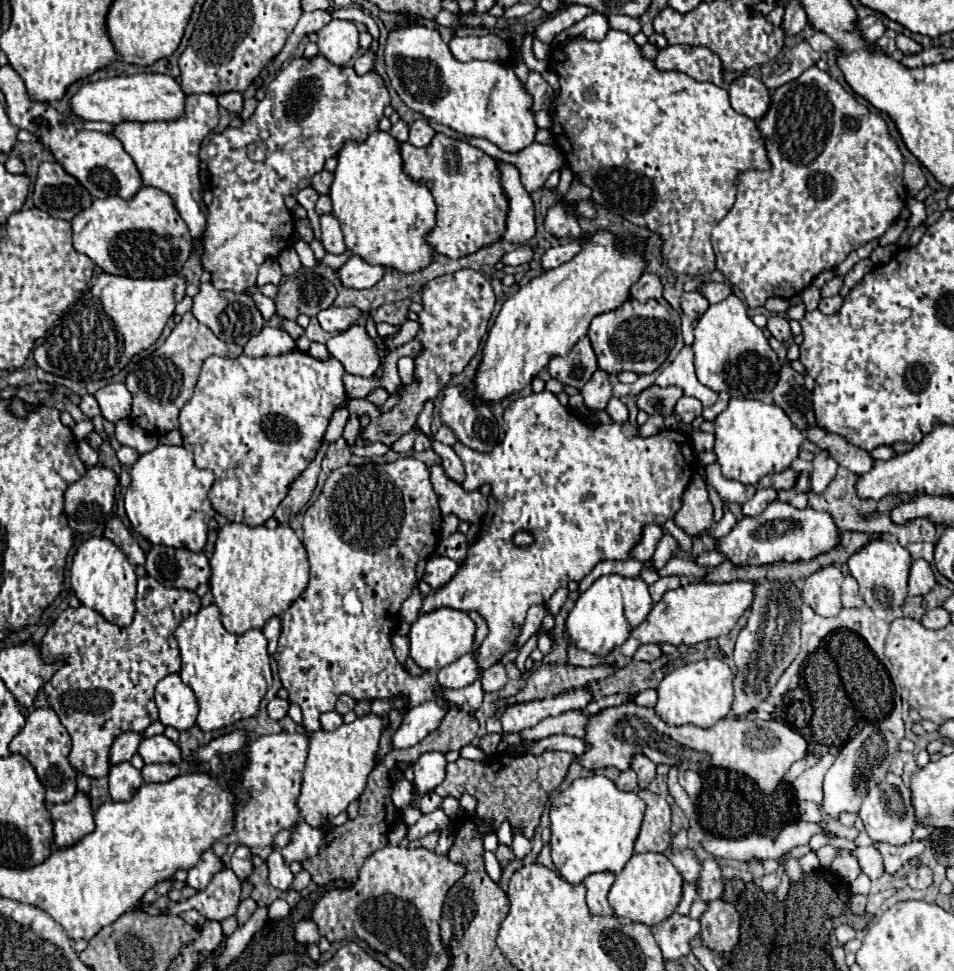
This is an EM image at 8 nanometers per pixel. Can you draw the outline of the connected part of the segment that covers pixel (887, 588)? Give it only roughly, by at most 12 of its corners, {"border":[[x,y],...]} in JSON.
{"border":[[887,538],[847,560],[873,610],[907,598],[911,554]]}

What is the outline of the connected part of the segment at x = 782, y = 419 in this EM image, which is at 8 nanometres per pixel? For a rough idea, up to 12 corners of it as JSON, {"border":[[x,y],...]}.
{"border":[[731,398],[713,420],[725,478],[757,484],[805,440],[777,404]]}

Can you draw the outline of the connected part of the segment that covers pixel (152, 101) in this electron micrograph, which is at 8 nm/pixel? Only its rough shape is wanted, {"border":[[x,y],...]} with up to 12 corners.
{"border":[[165,74],[87,82],[71,98],[85,122],[155,122],[183,114]]}

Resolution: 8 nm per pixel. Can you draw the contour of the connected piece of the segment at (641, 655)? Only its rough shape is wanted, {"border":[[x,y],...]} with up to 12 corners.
{"border":[[641,644],[633,660],[655,660],[663,652],[657,644]]}

